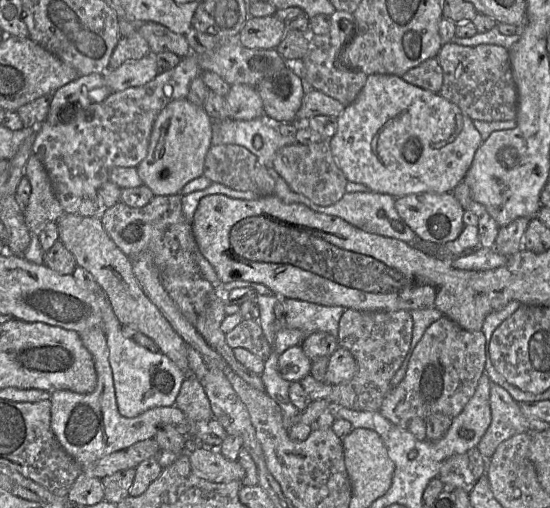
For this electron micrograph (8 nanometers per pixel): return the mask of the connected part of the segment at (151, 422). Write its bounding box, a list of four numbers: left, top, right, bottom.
[51,326,227,466]

